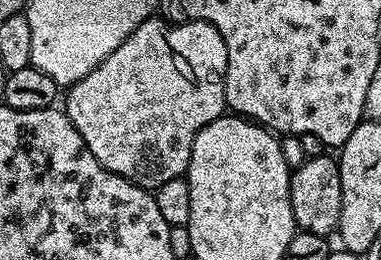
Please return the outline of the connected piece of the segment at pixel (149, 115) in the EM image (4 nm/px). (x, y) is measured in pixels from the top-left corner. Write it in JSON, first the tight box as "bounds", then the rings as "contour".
{"bounds":[65,16,227,188],"contour":[[[152,16],[144,20],[123,41],[121,48],[109,52],[109,56],[105,56],[105,60],[101,60],[101,64],[97,64],[97,68],[93,68],[93,72],[89,72],[89,76],[77,80],[77,84],[69,87],[65,94],[65,102],[67,98],[65,113],[67,119],[73,124],[73,128],[77,128],[77,132],[81,132],[81,140],[85,140],[89,152],[93,152],[93,156],[97,156],[97,160],[105,169],[138,186],[154,188],[165,184],[165,180],[173,180],[186,175],[187,165],[191,159],[193,140],[197,136],[197,132],[201,132],[201,128],[205,128],[213,120],[224,117],[227,97],[223,91],[223,81],[225,80],[226,71],[227,53],[225,52],[225,40],[221,40],[221,32],[217,32],[217,28],[213,28],[213,24],[192,22],[190,20],[174,23],[162,16]]]}

